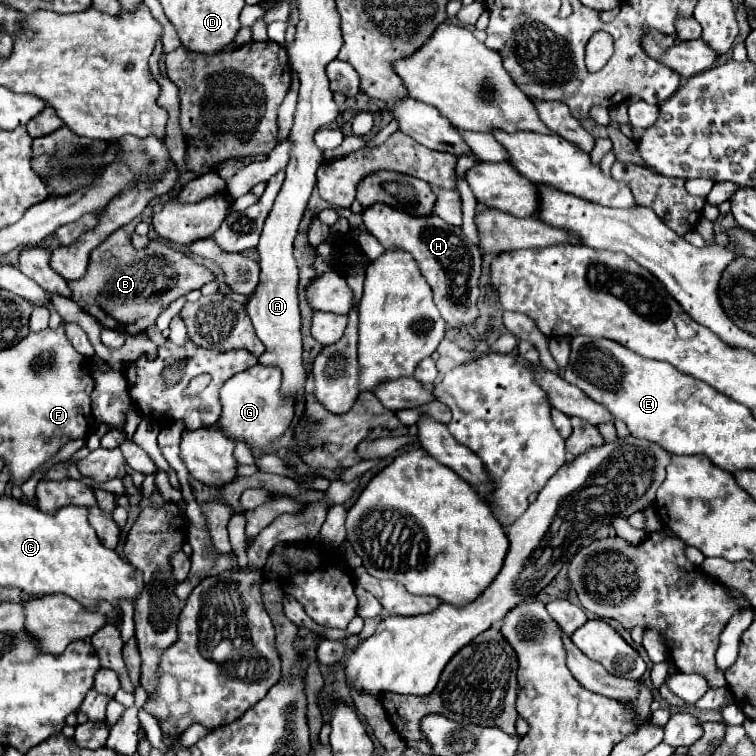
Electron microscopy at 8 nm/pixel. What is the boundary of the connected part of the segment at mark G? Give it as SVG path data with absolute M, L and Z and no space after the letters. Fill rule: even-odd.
M254 365L246 369L244 379L240 379L240 373L236 373L230 381L226 381L220 389L220 401L222 401L222 415L218 421L218 429L224 431L228 437L242 439L244 443L252 447L264 447L272 441L276 441L286 429L290 429L296 409L294 399L286 397L280 389L282 373L274 367Z

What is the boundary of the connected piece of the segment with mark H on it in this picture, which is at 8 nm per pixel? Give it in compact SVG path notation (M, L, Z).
M374 205L372 209L366 209L362 217L368 233L372 233L384 249L402 249L414 257L420 273L432 287L434 303L448 327L466 327L478 319L482 255L478 247L466 239L460 227L442 221L438 215L412 217L388 205Z

